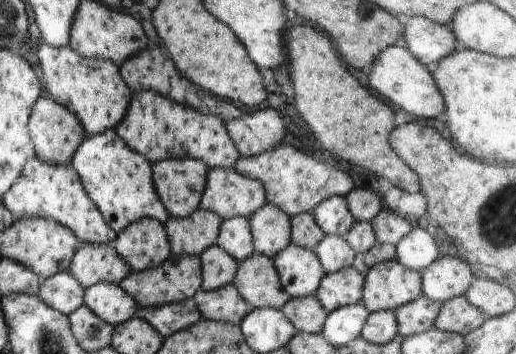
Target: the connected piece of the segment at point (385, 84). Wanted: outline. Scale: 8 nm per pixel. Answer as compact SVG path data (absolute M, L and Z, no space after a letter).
M400 44L385 48L377 56L375 62L372 74L370 74L370 84L378 94L382 94L394 106L398 106L418 118L432 120L432 118L438 118L440 114L444 114L444 110L446 110L444 98L442 98L433 76L405 46Z

